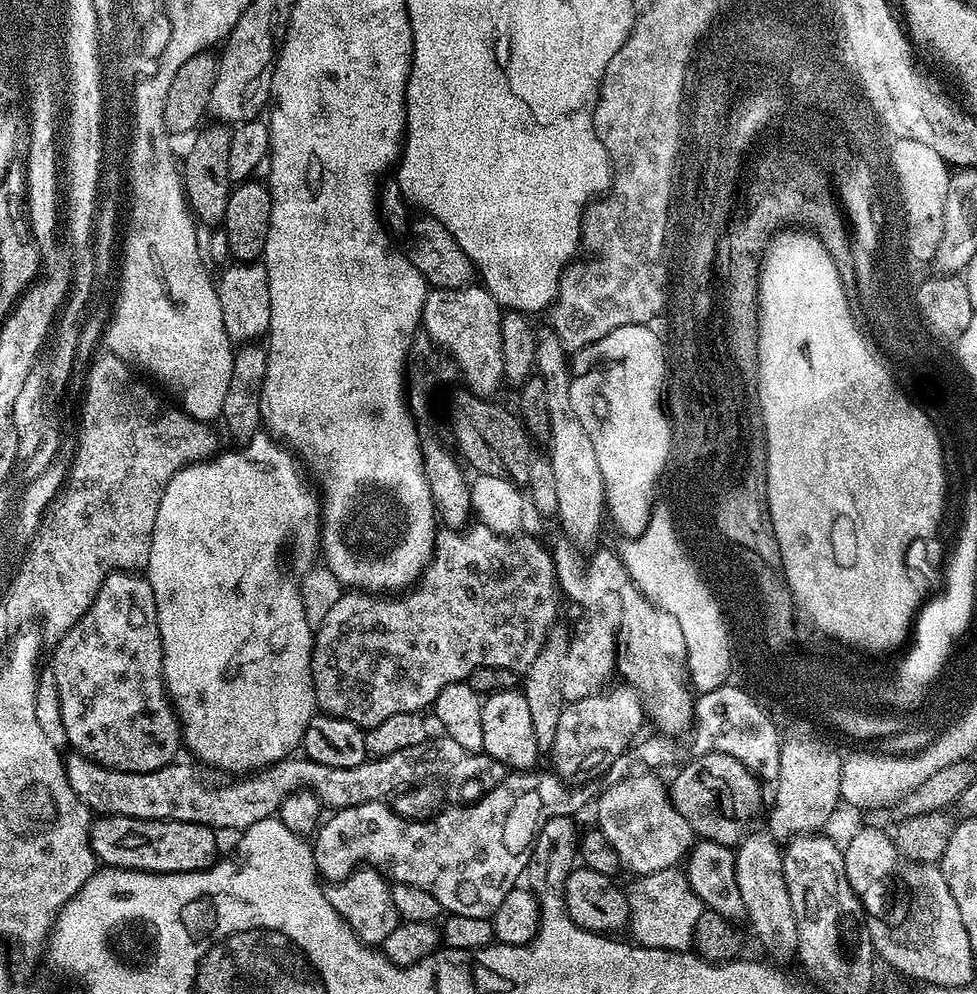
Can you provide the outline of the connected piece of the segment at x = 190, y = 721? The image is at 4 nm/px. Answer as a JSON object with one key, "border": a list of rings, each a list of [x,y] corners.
{"border":[[[267,431],[257,432],[243,446],[236,446],[233,452],[223,452],[209,459],[199,460],[196,464],[188,464],[180,468],[174,478],[170,478],[158,502],[158,518],[154,518],[154,534],[146,579],[154,590],[156,621],[162,640],[164,691],[168,693],[168,698],[176,710],[176,717],[180,719],[183,743],[201,760],[196,759],[201,765],[209,764],[220,772],[234,772],[230,774],[249,774],[291,757],[303,745],[306,726],[318,712],[312,681],[314,625],[306,618],[300,586],[302,578],[317,567],[322,556],[322,500],[314,488],[312,493],[312,488],[300,469],[301,461]]]}

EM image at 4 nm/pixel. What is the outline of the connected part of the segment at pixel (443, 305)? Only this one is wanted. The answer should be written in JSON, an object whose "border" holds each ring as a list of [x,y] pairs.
{"border":[[[465,286],[462,288],[432,288],[429,291],[424,303],[424,318],[422,328],[429,339],[436,346],[445,348],[450,355],[456,359],[456,364],[460,367],[460,372],[464,375],[464,380],[469,389],[477,396],[491,397],[492,392],[500,388],[500,384],[505,383],[504,363],[502,362],[502,326],[500,317],[502,309],[499,300],[496,300],[488,293],[483,286]]]}

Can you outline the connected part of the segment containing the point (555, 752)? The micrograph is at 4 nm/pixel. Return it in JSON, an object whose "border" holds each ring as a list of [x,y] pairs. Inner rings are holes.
{"border":[[[609,687],[580,701],[565,703],[550,753],[551,767],[561,780],[587,782],[603,776],[605,770],[623,752],[629,751],[630,745],[641,735],[640,727],[646,724],[644,704],[635,688],[619,687]]]}

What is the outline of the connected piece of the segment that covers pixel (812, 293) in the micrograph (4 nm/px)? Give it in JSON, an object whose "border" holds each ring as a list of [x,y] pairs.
{"border":[[[801,230],[777,239],[764,273],[763,293],[768,301],[768,325],[766,333],[760,337],[760,396],[764,396],[764,420],[768,420],[768,492],[772,492],[772,520],[776,520],[776,533],[780,536],[780,548],[784,548],[788,576],[792,576],[792,584],[796,592],[800,592],[800,601],[808,604],[808,612],[816,616],[821,632],[861,653],[892,652],[904,639],[909,639],[914,617],[922,604],[922,597],[916,589],[917,581],[909,571],[904,555],[915,539],[928,540],[934,537],[932,535],[944,516],[944,495],[948,492],[950,480],[940,468],[939,448],[936,448],[938,436],[934,426],[916,421],[912,404],[908,403],[908,399],[904,400],[896,388],[892,388],[892,380],[884,376],[884,368],[880,368],[880,364],[868,356],[864,340],[860,340],[855,333],[856,328],[847,317],[844,296],[838,293],[840,284],[837,275],[841,269],[831,264],[832,257],[833,253],[828,252],[819,236]]]}

